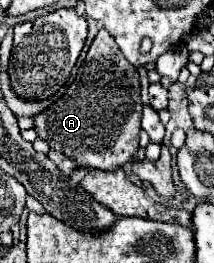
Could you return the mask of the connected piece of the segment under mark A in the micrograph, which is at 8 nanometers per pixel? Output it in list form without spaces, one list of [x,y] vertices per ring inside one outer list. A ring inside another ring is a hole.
[[[99,29],[67,93],[33,117],[35,131],[51,149],[71,157],[79,167],[115,171],[131,161],[139,149],[143,109],[139,91],[137,69],[123,57],[111,33]]]

